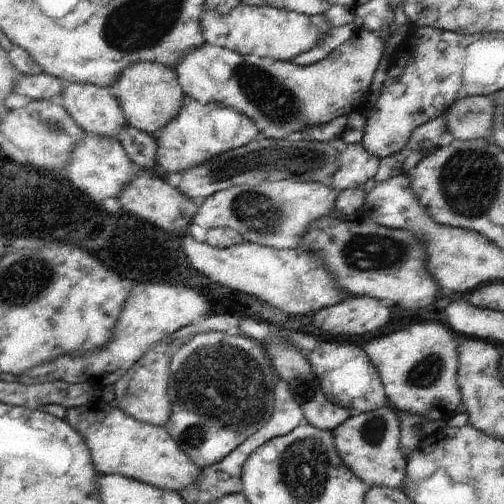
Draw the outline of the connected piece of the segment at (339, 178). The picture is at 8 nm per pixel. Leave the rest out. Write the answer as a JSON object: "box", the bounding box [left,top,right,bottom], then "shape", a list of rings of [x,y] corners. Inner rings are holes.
{"box":[332,144,379,190],"shape":[[[338,144],[340,154],[340,168],[332,176],[332,188],[346,190],[346,188],[363,188],[364,184],[375,178],[379,159],[358,144]]]}

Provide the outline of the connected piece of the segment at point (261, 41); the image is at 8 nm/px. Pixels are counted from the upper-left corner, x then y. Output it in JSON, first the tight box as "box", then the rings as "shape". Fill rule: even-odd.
{"box":[200,4,332,61],"shape":[[[238,4],[228,14],[216,14],[204,6],[200,16],[200,30],[206,43],[236,51],[241,55],[256,55],[275,61],[289,61],[302,52],[312,50],[330,30],[332,24],[323,15],[300,14],[271,6],[246,6]]]}

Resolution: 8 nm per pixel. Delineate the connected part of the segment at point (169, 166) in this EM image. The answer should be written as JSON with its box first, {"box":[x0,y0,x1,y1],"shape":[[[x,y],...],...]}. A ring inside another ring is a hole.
{"box":[154,95,255,173],"shape":[[[185,95],[180,114],[154,134],[158,144],[156,162],[169,173],[186,172],[192,166],[204,164],[227,150],[246,146],[255,140],[255,135],[254,122],[248,116],[222,104],[200,104]]]}

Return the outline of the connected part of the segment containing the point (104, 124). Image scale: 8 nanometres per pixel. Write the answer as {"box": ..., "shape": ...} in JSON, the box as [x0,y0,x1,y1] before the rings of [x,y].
{"box":[60,83,126,138],"shape":[[[64,83],[60,105],[83,131],[116,138],[126,126],[124,112],[109,87]]]}

